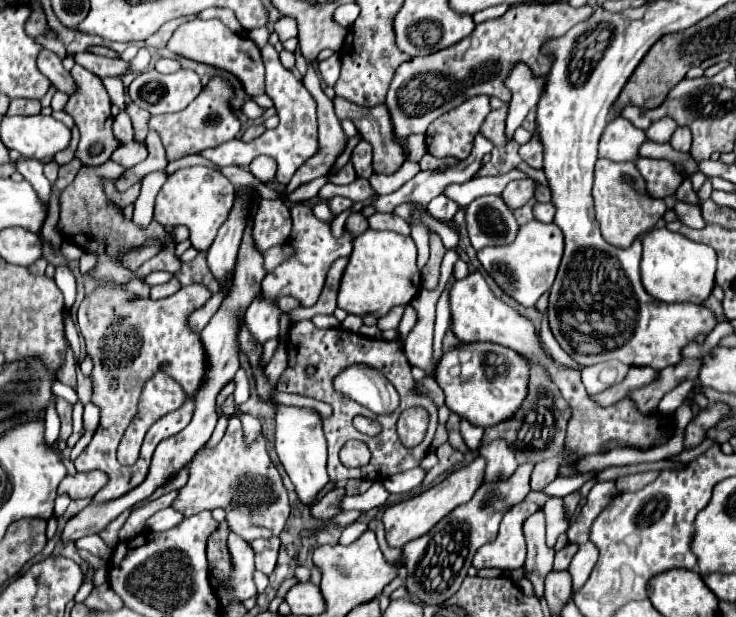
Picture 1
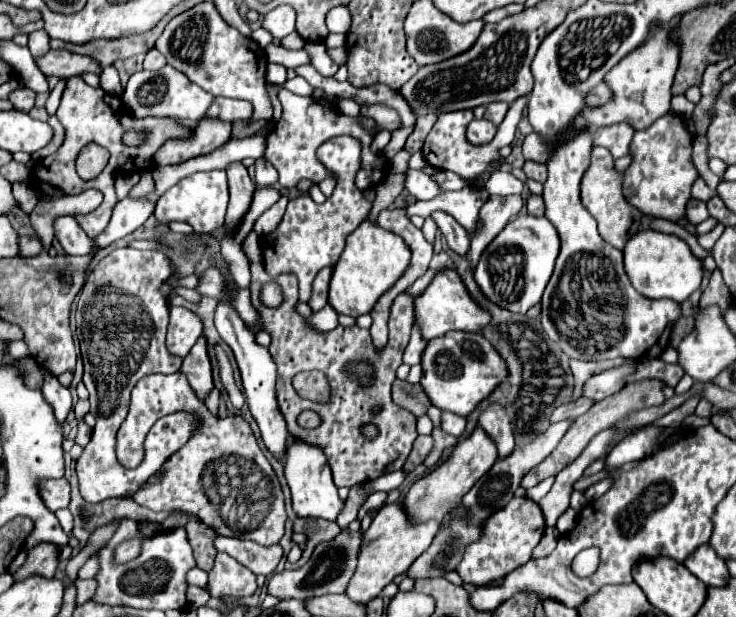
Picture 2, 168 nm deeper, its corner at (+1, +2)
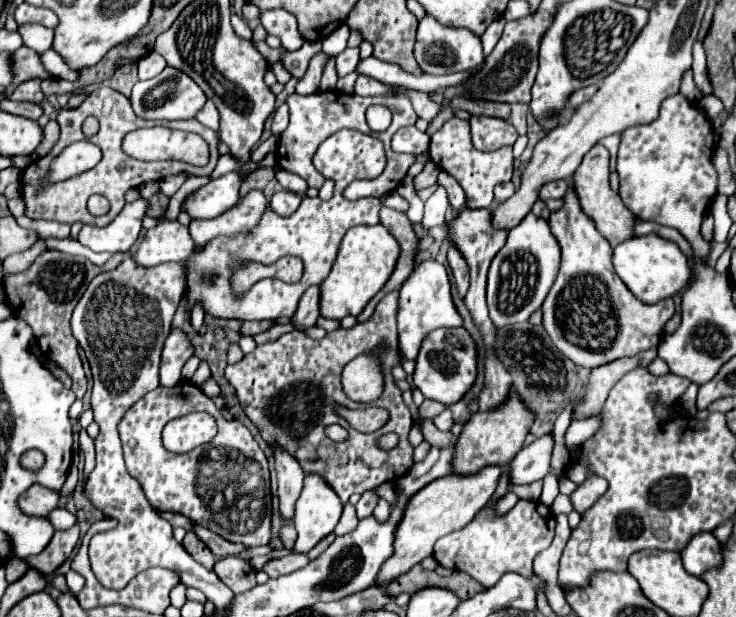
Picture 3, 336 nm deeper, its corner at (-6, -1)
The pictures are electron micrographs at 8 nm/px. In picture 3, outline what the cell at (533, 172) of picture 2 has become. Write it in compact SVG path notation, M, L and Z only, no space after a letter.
M554 180L554 182L546 182L540 190L540 200L546 198L562 198L564 196L564 188L566 188L566 180Z

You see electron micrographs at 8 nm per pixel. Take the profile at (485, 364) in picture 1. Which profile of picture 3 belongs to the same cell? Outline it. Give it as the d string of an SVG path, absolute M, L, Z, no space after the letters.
M440 328L424 340L420 354L416 358L414 370L414 386L420 388L424 398L442 402L444 406L452 406L466 396L466 392L474 386L478 374L478 350L476 342L466 328Z

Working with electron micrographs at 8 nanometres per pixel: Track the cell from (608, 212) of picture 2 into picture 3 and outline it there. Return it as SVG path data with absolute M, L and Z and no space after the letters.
M596 144L582 160L582 164L578 166L578 170L572 176L572 184L576 188L576 194L580 198L580 206L582 210L596 222L596 228L600 230L600 234L604 238L608 238L608 242L612 246L618 246L620 242L628 240L634 236L634 224L636 224L636 216L624 206L622 198L618 196L618 192L614 192L610 188L610 152L602 146Z

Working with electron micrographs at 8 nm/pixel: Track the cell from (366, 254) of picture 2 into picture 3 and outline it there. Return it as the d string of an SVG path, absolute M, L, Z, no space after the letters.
M356 226L350 228L340 244L336 264L328 278L320 284L320 314L324 318L342 320L344 316L358 316L366 304L382 290L382 286L392 276L396 262L400 258L400 244L382 226Z

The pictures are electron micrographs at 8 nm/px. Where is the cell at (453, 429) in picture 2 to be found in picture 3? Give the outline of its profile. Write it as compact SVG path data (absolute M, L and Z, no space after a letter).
M446 408L442 414L438 414L434 418L434 424L442 430L442 432L448 432L452 426L454 426L454 418L452 418L452 412Z

